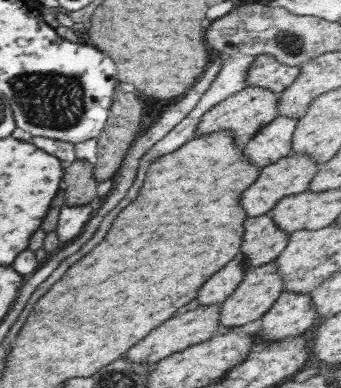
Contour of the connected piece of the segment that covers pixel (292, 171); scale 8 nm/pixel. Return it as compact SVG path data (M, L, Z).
M291 153L290 155L279 159L276 163L271 163L262 168L256 183L252 183L252 187L248 187L240 199L244 211L248 217L256 217L256 215L266 215L269 211L286 196L298 195L299 193L306 192L312 177L316 175L319 166L316 162L306 156L306 154Z

